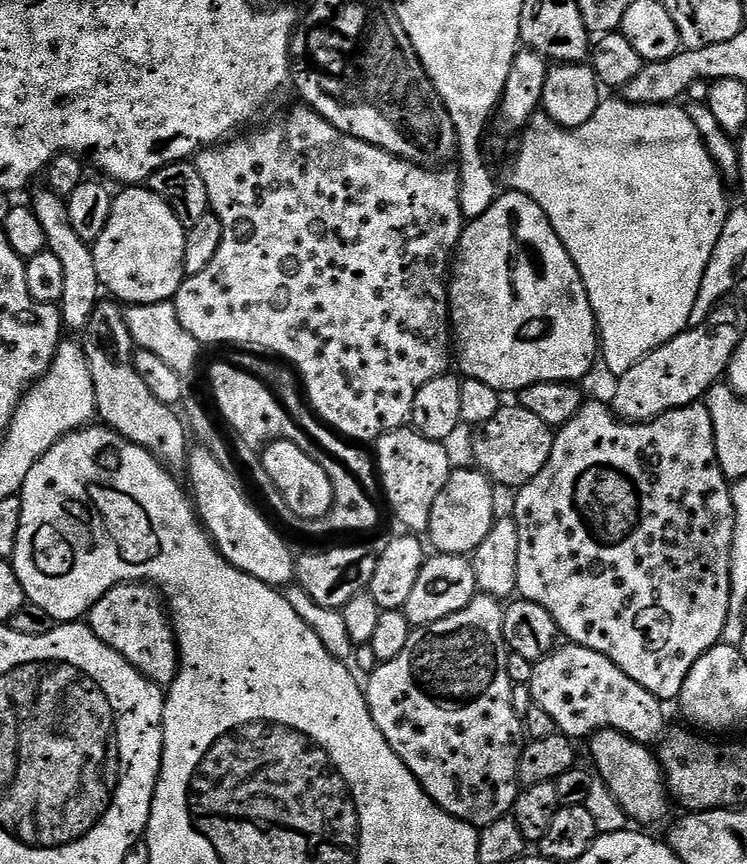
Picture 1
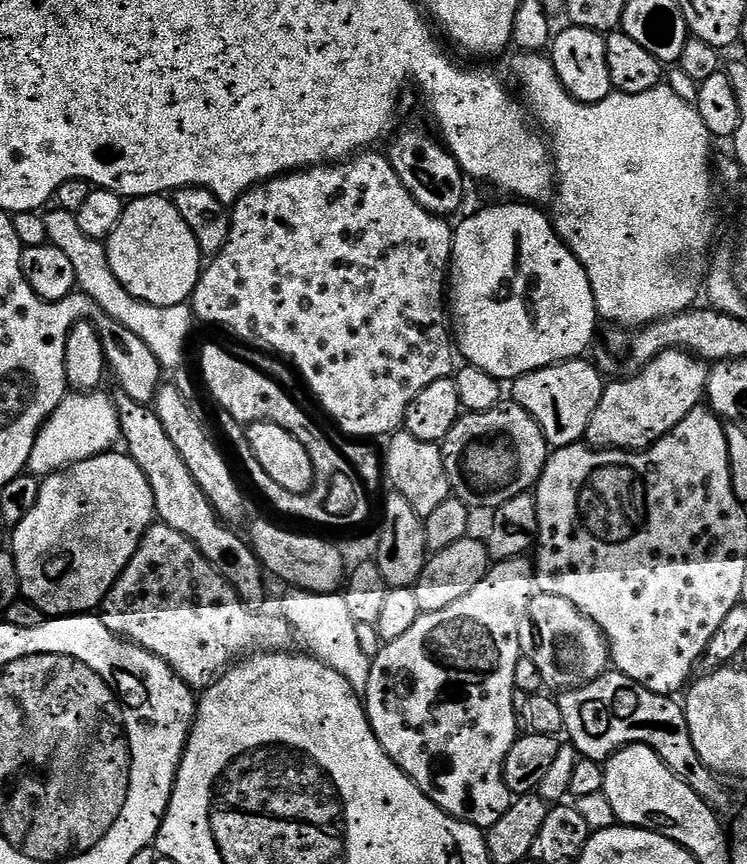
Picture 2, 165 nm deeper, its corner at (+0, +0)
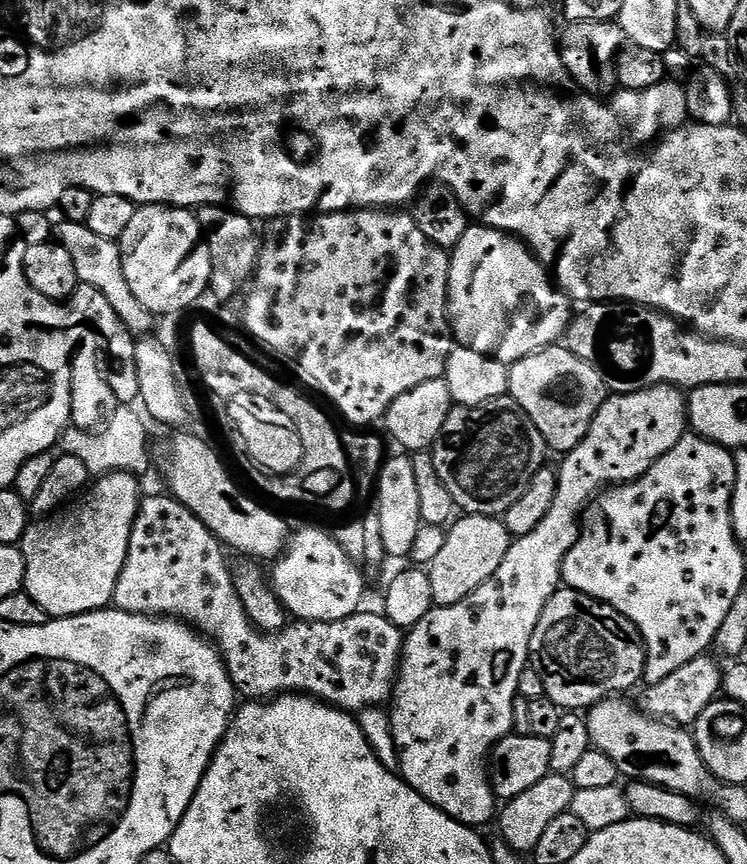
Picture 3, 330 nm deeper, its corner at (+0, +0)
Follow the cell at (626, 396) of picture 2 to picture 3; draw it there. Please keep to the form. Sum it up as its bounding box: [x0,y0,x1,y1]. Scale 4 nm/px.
[387,384,689,830]

